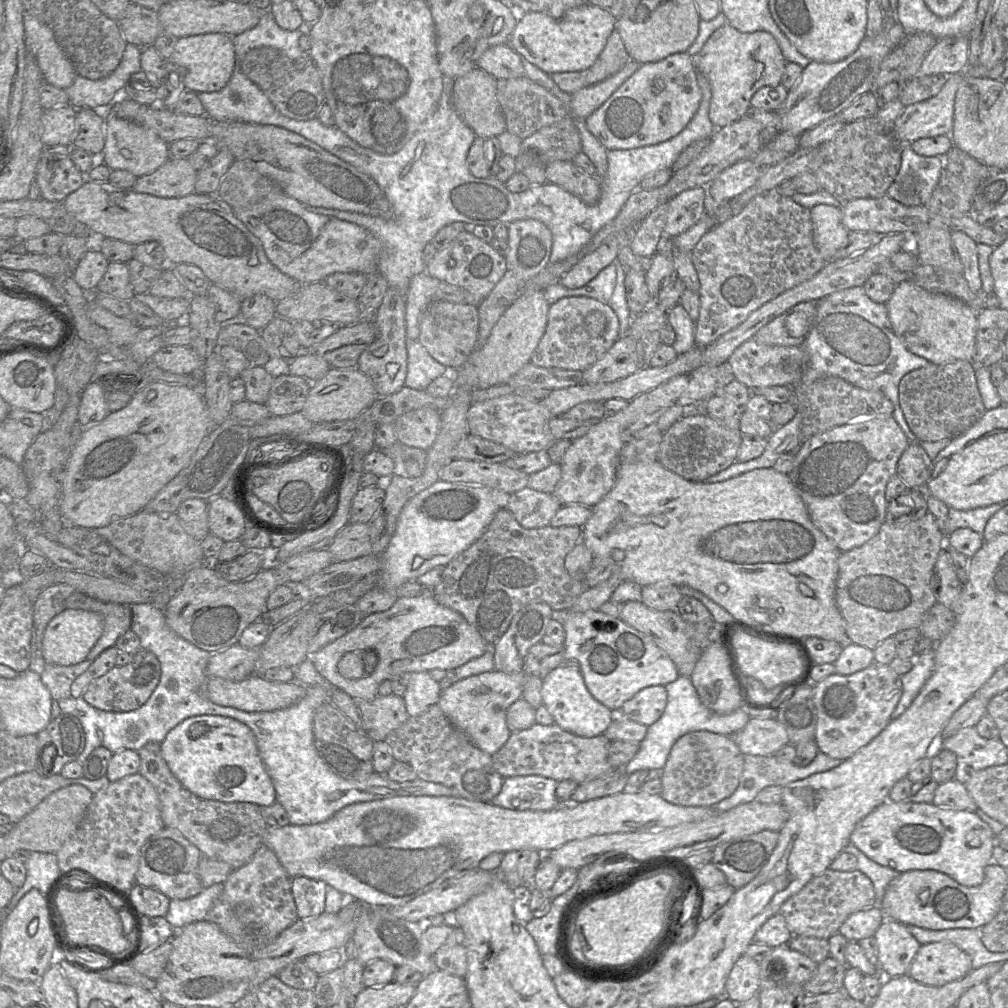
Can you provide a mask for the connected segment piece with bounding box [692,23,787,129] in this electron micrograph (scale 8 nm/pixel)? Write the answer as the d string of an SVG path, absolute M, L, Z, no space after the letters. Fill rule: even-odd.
M729 23L715 30L707 39L699 53L692 57L697 73L703 74L710 83L711 101L709 118L715 128L725 127L741 117L751 108L750 100L762 87L781 84L782 74L787 61L774 37L765 31L753 33L740 32Z

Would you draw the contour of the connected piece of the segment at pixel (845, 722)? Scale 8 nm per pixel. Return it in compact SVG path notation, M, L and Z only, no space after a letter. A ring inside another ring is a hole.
M873 662L867 668L851 675L836 672L814 684L814 704L817 711L815 742L819 751L840 760L845 760L874 739L892 720L892 713L902 695L900 676L889 665Z

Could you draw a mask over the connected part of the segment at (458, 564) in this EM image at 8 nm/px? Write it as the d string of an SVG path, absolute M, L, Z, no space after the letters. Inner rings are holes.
M499 510L494 516L488 528L472 545L456 555L444 568L438 584L431 590L431 595L441 605L460 613L465 620L473 626L489 646L493 646L507 631L513 617L526 605L534 602L544 602L551 607L553 612L560 612L570 609L578 597L589 589L584 580L575 580L570 577L564 567L566 555L581 541L583 527L563 526L552 527L550 525L540 528L527 529L522 527L510 511Z

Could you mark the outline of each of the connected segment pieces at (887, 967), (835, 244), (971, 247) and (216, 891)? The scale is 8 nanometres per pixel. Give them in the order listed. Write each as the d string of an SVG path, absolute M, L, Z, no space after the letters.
M884 920L874 937L878 948L879 970L884 977L907 975L921 946L907 926L897 921Z
M820 204L810 209L813 225L813 241L822 258L829 262L833 260L836 252L848 244L849 230L842 222L842 211L840 208Z
M952 231L952 241L964 268L964 277L973 292L983 292L978 264L977 243L965 232Z
M217 883L204 888L199 894L188 899L170 899L169 909L164 916L176 930L206 920L206 916L223 892L224 884Z

